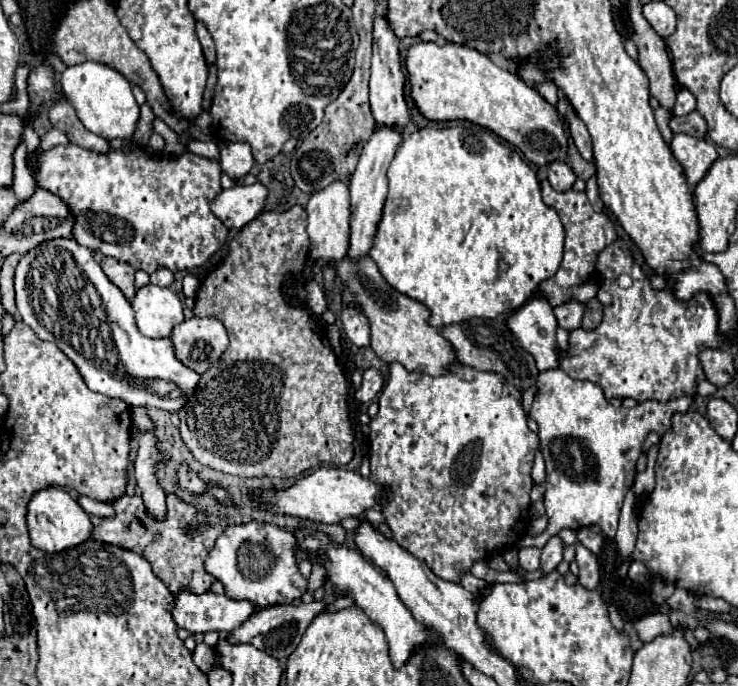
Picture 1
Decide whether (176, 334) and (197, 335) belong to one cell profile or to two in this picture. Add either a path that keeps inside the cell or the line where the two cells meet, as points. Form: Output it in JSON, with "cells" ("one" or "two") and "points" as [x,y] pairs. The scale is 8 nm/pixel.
{"cells":"one","points":[[187,329]]}

